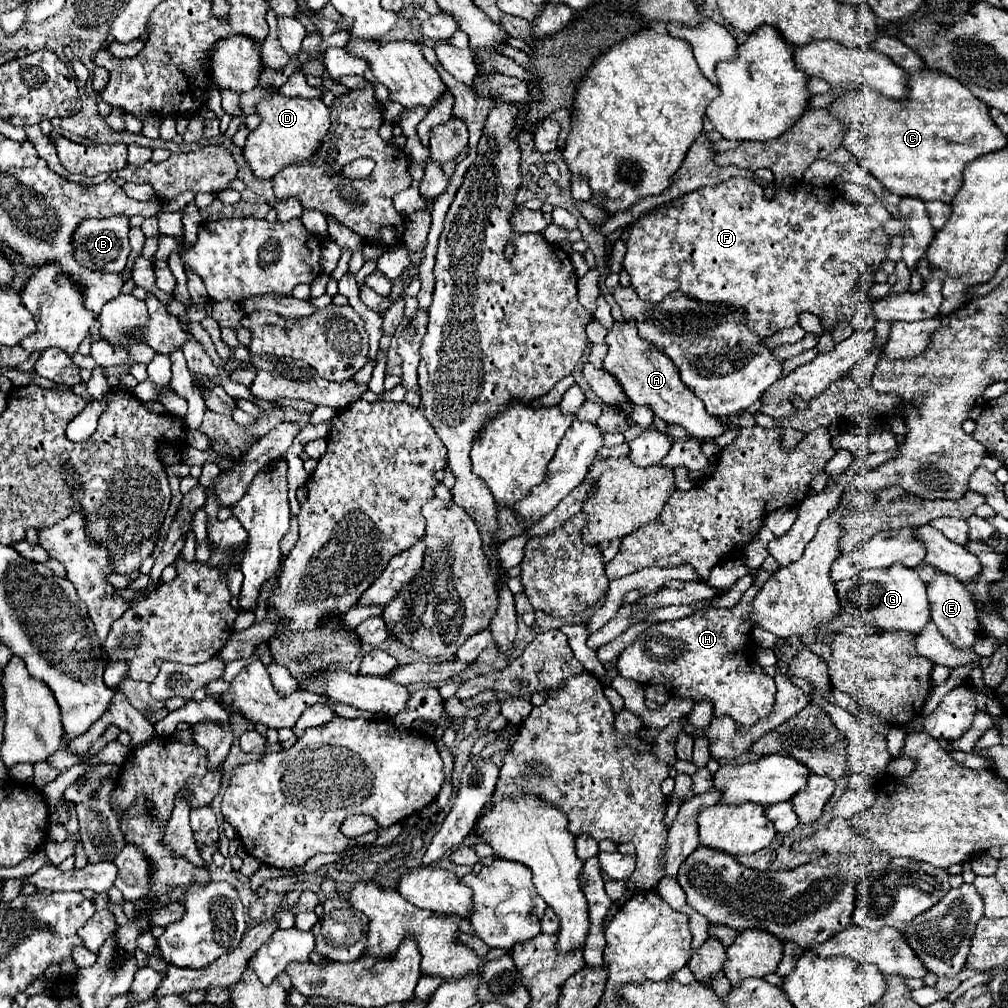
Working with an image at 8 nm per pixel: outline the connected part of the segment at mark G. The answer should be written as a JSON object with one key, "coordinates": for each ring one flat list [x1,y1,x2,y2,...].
{"coordinates":[[895,564,887,570,863,570,863,574,835,584,841,608,853,616,861,616,867,624,881,630,907,630,919,634,931,620,925,582,919,578,917,570,903,564]]}

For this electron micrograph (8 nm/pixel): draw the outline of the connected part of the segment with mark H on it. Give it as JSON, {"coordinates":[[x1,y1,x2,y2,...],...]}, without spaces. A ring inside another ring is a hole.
{"coordinates":[[751,584,751,588,745,592,741,602,733,610,709,608,709,610,699,610,681,620,653,624,617,660,619,676,641,682,641,684,663,684,673,696,691,698,693,702,709,700,713,704,715,718,729,716,735,720,739,728,753,726,755,722,767,718,767,714,771,714,775,706,777,688,775,688,775,680,763,672,763,668,759,666,755,658,751,626,747,626,747,614,751,612,751,600,755,600,755,594,759,592,759,588,761,588,759,584]]}

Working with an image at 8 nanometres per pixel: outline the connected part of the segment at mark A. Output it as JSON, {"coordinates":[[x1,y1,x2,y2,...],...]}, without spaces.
{"coordinates":[[615,322,615,326,607,332,607,346,609,352,605,356,603,368,609,374,613,374,613,378,619,382,631,404,651,408,657,418,665,420,667,424,681,426,689,436,701,442,715,442,717,436,729,430,729,426,723,424,723,420,717,420,711,414,707,414,703,402,695,398,695,394,681,382,673,362,659,348,637,336,635,322]]}

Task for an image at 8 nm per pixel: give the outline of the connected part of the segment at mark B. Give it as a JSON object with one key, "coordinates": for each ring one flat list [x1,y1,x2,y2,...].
{"coordinates":[[111,216,111,218,97,218,85,220,79,224,73,236,75,246,75,260,89,270,97,272,123,272,127,266,127,256,131,252,129,246,129,218,127,216]]}

